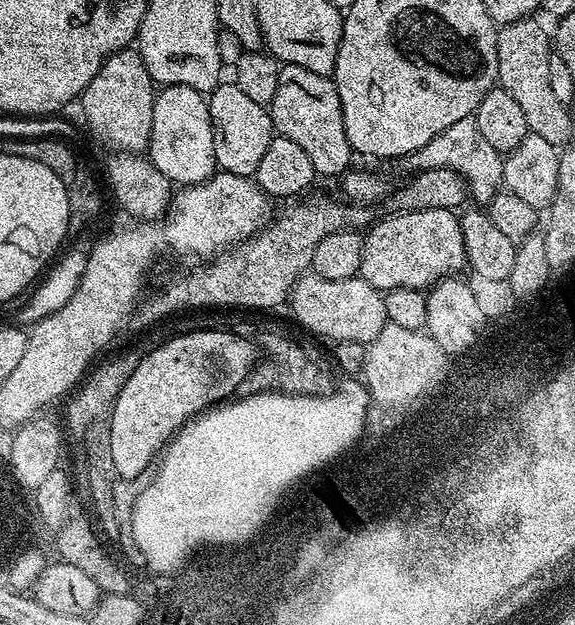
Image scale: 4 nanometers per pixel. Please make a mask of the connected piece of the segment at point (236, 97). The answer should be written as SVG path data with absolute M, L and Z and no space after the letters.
M233 82L220 83L219 87L213 89L209 94L209 103L216 165L229 174L254 177L273 138L270 111L264 105L251 101Z

